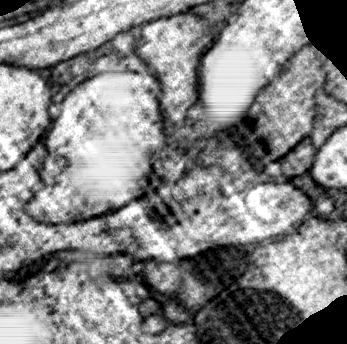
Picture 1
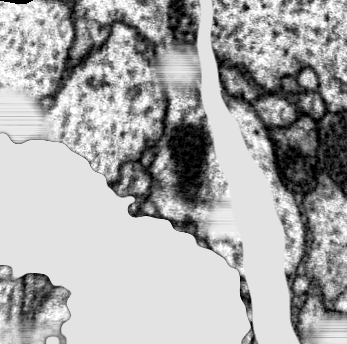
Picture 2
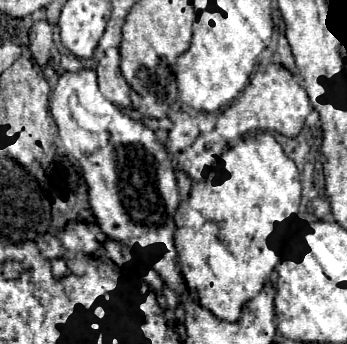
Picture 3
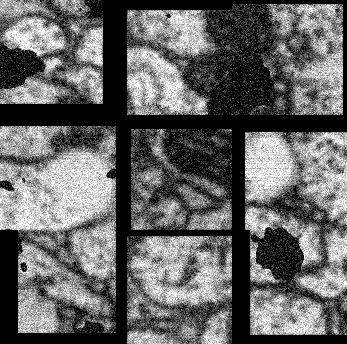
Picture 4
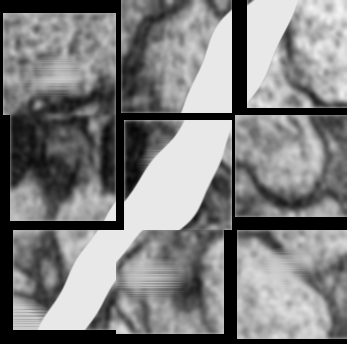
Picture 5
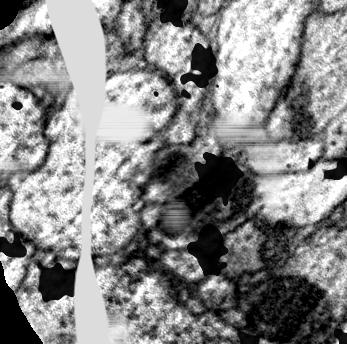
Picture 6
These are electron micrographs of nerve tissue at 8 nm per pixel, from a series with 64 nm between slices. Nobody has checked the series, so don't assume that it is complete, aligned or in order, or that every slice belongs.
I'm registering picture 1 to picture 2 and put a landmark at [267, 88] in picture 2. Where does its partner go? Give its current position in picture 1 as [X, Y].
[144, 286]

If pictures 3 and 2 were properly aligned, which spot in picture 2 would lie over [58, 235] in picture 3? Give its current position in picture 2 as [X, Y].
[308, 120]

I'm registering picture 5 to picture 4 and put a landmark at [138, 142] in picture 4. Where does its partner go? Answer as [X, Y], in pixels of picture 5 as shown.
[169, 238]

